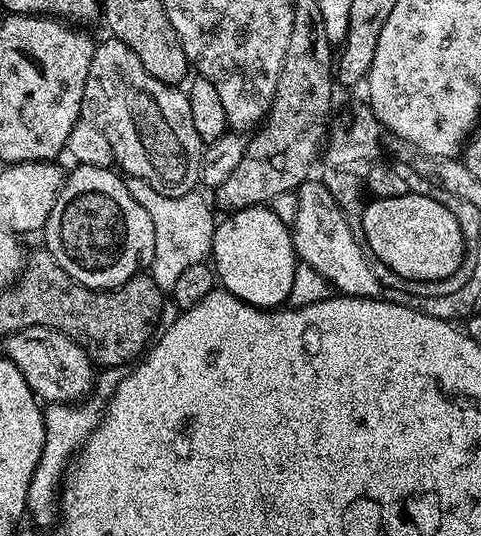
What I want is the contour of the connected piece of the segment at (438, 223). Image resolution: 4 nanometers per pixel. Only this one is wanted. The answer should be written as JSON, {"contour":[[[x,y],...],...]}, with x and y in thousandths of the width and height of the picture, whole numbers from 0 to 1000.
{"contour":[[[850,358],[763,377],[748,437],[767,472],[784,487],[854,526],[906,524],[940,515],[956,500],[967,470],[967,451],[948,403],[931,396],[923,381]]]}

